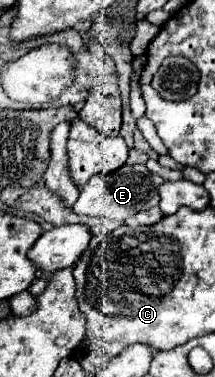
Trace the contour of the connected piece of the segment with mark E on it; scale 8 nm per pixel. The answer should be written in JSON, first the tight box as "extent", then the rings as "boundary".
{"extent":[72,164,164,220],"boundary":[[[124,164],[122,168],[114,170],[112,174],[92,176],[80,188],[80,196],[72,210],[78,214],[86,214],[86,216],[106,216],[112,220],[126,220],[128,216],[134,216],[134,214],[158,204],[158,200],[160,200],[158,186],[162,182],[164,182],[164,178],[148,172],[144,164],[134,164],[134,166]]]}

